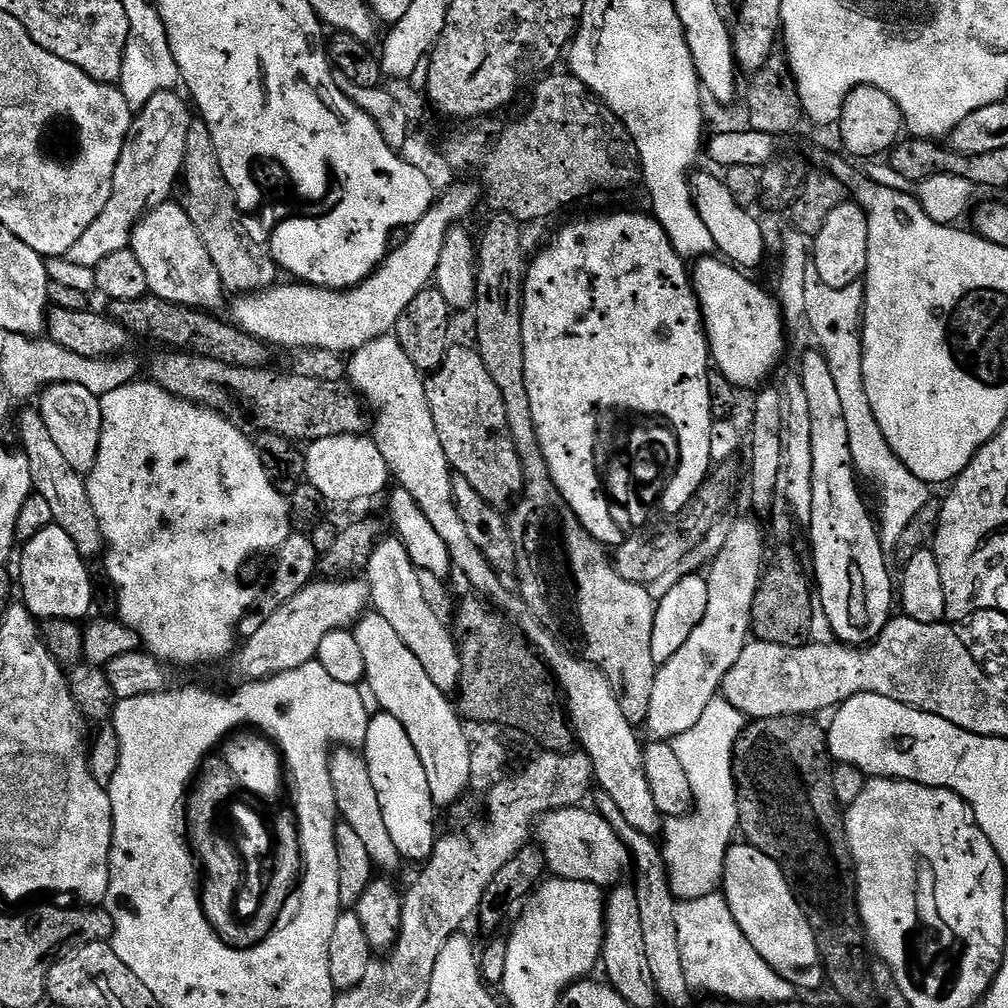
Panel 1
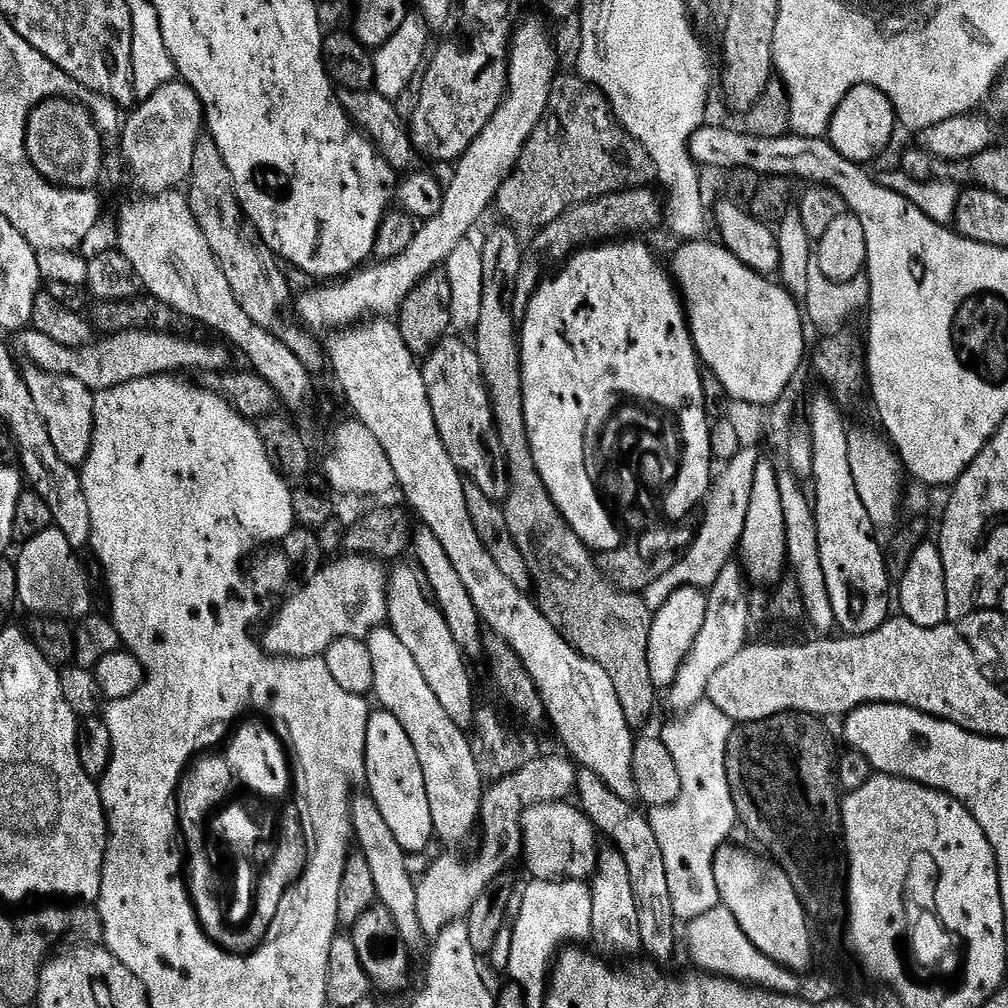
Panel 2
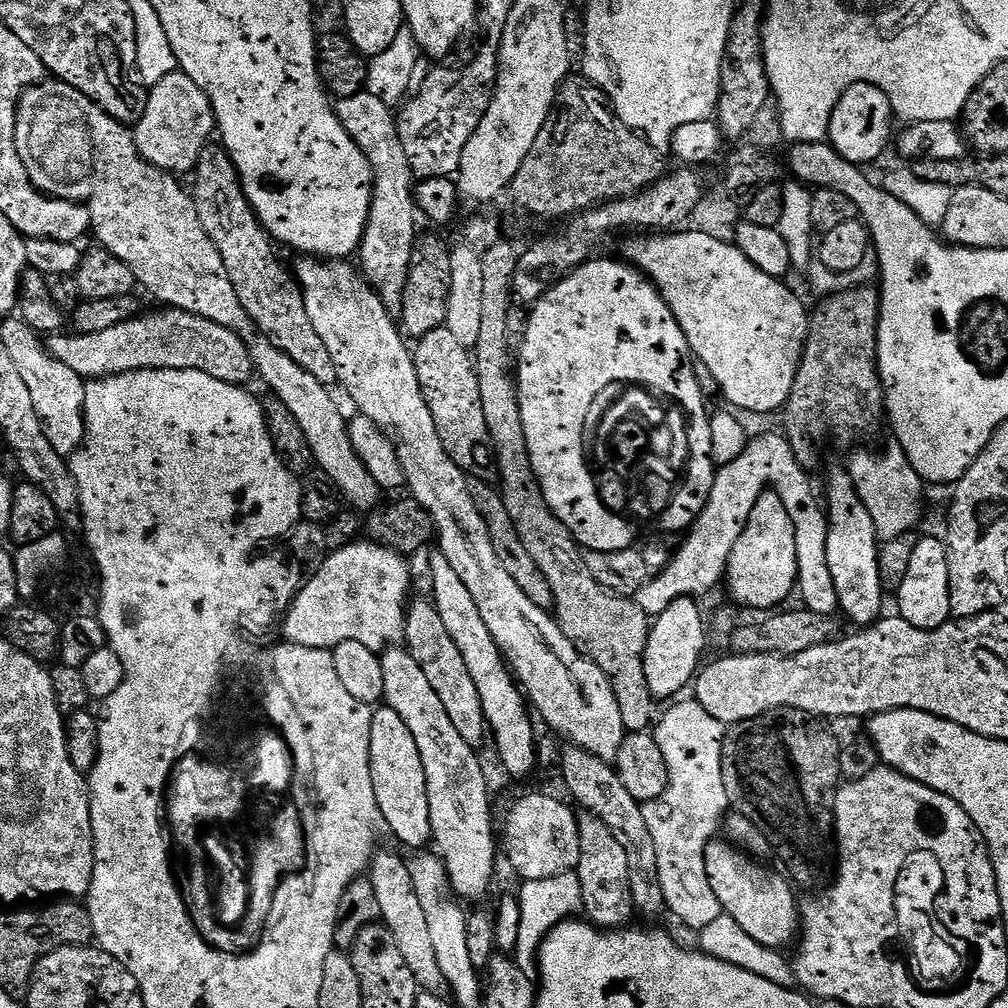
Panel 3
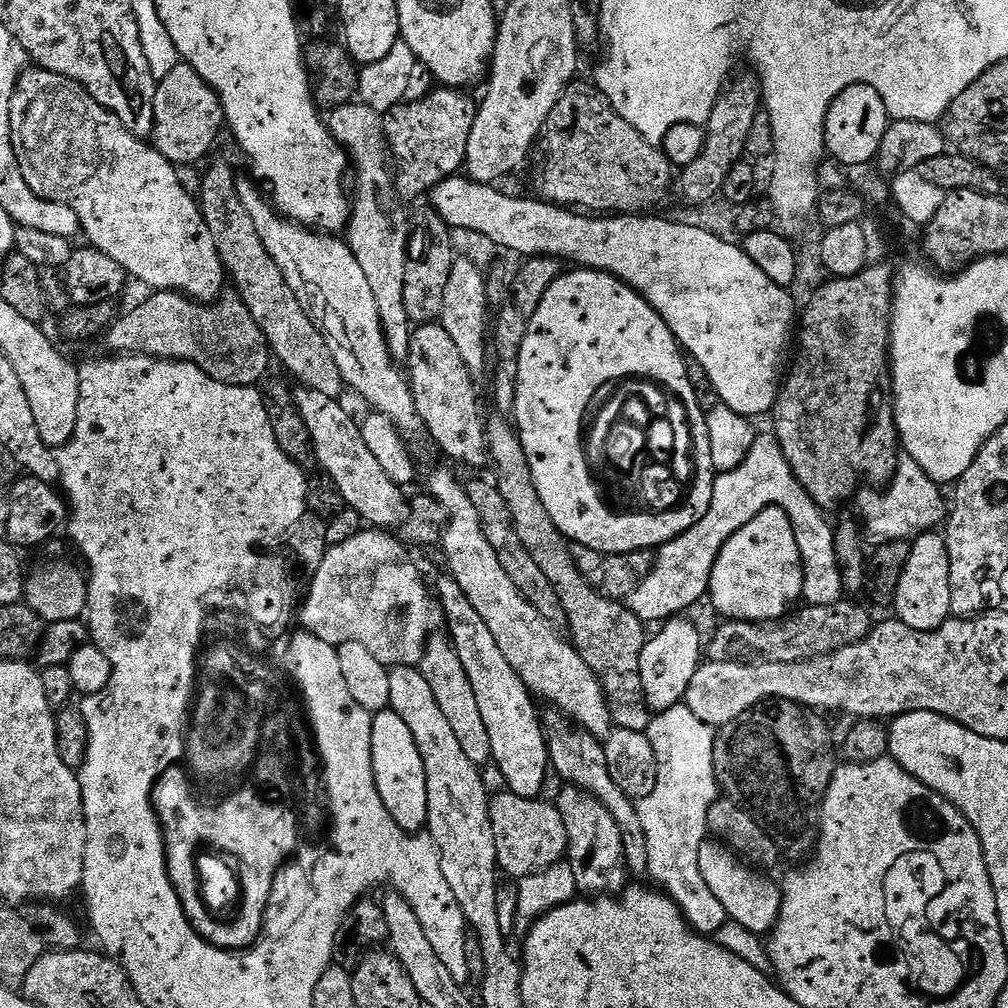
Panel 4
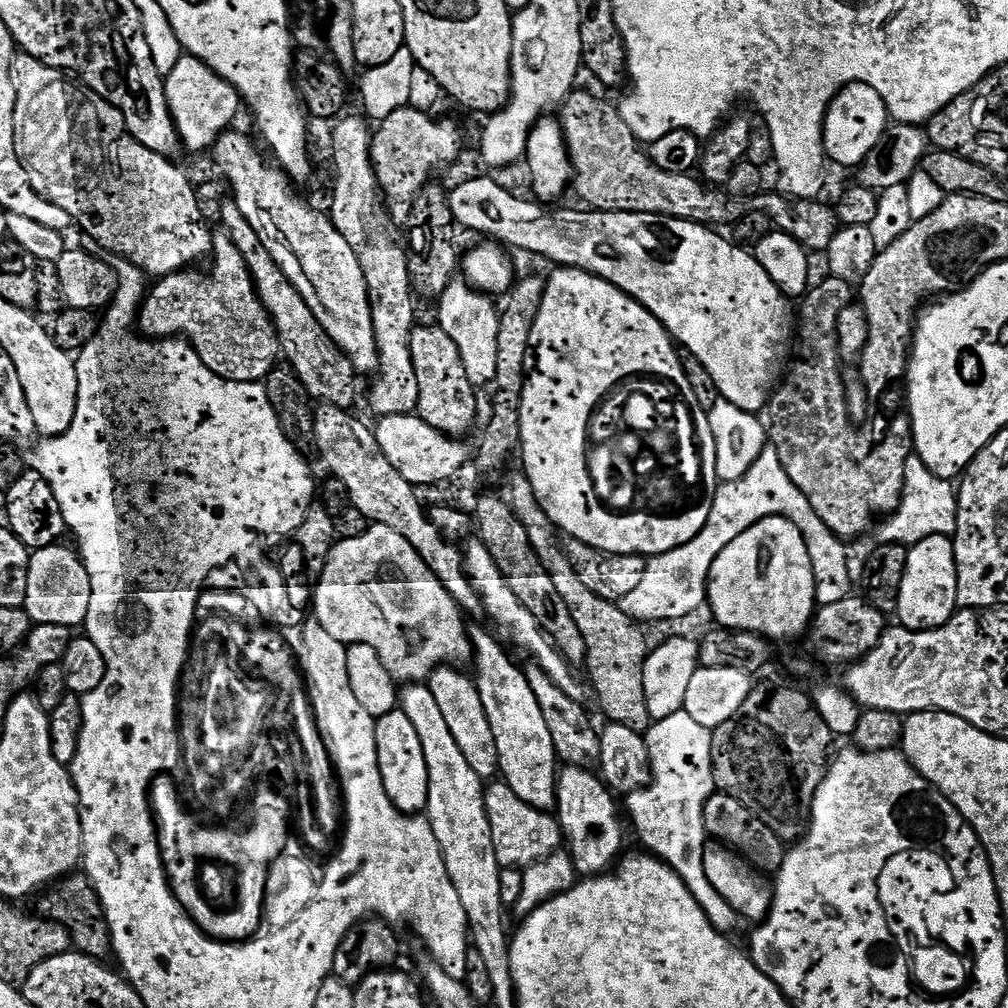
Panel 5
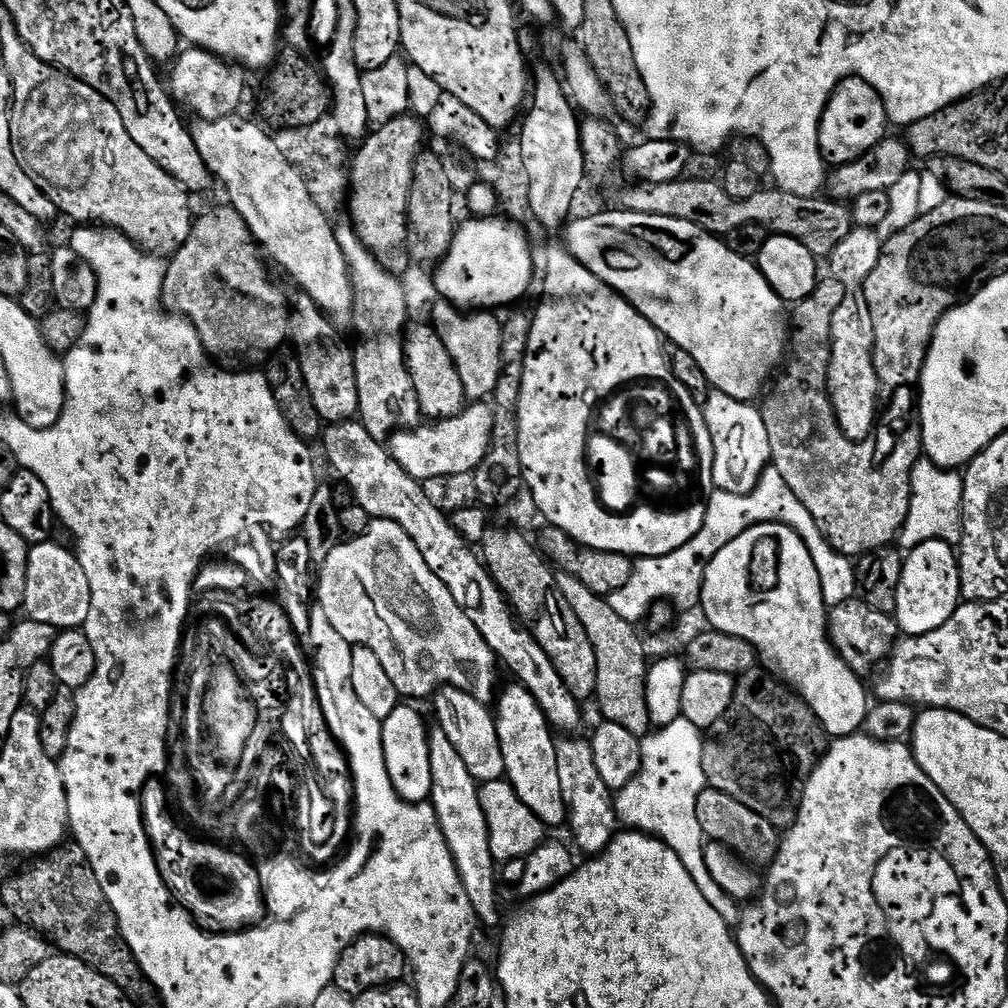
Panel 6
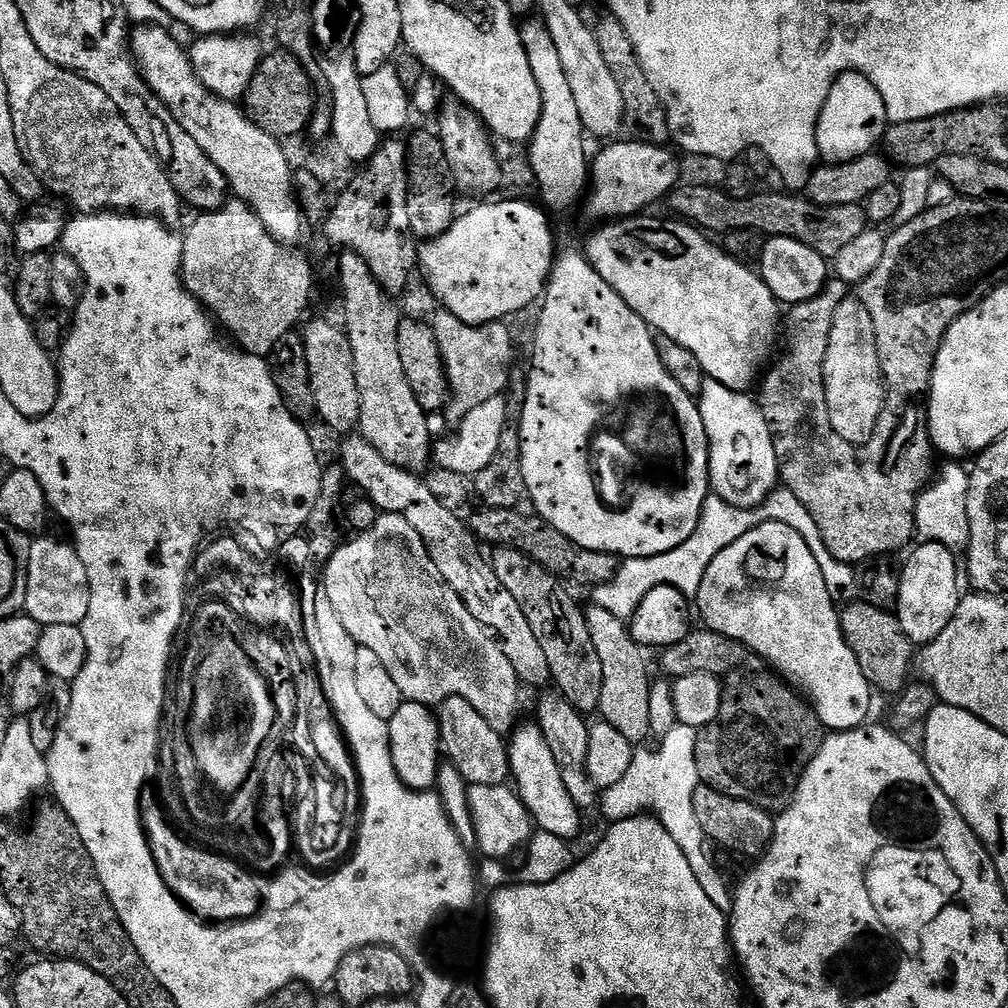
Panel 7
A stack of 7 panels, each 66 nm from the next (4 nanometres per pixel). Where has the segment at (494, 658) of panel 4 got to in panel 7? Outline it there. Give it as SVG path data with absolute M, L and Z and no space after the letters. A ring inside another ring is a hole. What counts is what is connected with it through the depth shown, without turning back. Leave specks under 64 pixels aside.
M539 723L523 724L511 733L507 741L514 791L532 815L533 825L539 831L558 834L558 838L569 842L575 841L575 836L580 832L582 809L576 805L574 798L570 798L566 782L562 782L562 770L558 770L558 762L554 762L554 754L542 734Z

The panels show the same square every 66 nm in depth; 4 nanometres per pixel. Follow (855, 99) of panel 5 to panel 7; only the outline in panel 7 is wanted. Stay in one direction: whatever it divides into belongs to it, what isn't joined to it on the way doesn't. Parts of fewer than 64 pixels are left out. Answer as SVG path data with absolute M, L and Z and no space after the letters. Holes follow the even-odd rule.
M844 72L833 82L816 123L816 151L819 159L829 164L845 164L854 158L865 156L877 147L879 140L881 143L885 139L889 123L888 104L882 102L882 94L878 94L876 87L861 72Z

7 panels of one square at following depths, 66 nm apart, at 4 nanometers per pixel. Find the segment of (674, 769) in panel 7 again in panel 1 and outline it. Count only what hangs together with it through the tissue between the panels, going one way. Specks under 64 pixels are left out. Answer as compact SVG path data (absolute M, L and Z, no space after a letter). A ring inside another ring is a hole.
M717 698L706 706L702 718L686 734L671 741L682 770L690 780L694 810L686 816L669 819L662 828L664 865L668 867L668 881L677 901L702 898L715 893L724 879L724 859L728 847L734 843L740 819L738 794L732 769L732 751L746 727L746 718L730 702Z

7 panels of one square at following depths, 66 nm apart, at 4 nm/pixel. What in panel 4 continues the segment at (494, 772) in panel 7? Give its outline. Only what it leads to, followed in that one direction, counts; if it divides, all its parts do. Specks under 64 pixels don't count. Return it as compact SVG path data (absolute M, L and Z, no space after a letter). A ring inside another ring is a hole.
M444 634L429 636L428 644L424 648L424 656L420 659L418 667L422 678L426 678L426 682L430 682L430 690L434 690L434 699L438 701L438 707L441 708L443 716L447 718L451 728L454 729L454 734L458 738L458 743L462 745L462 751L465 752L466 758L470 758L470 762L474 762L477 766L491 765L490 733L486 731L486 722L482 722L482 713L478 711L478 698L474 694L474 686L470 686L470 677L466 675L466 666L462 666L462 658L458 658L451 639Z

